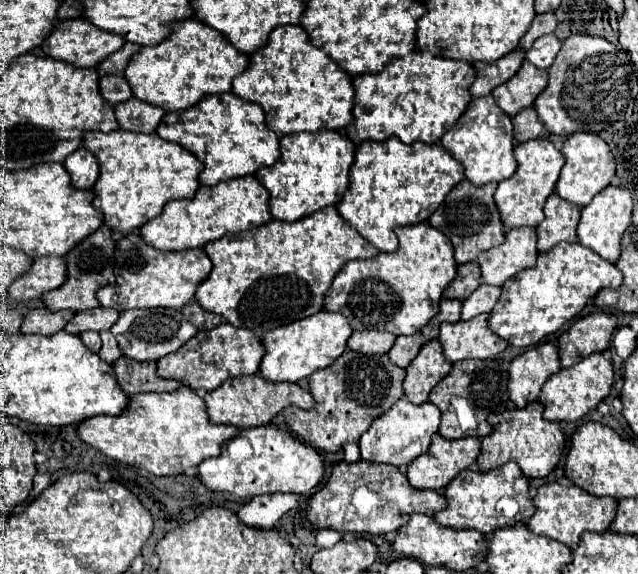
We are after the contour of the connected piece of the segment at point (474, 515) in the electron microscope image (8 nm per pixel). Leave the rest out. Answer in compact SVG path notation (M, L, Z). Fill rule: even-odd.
M508 461L504 467L486 473L476 469L464 469L444 487L446 507L442 511L436 511L434 521L438 521L444 527L476 529L482 535L488 535L492 533L492 529L516 525L534 513L528 489L528 479L522 475L516 461Z

